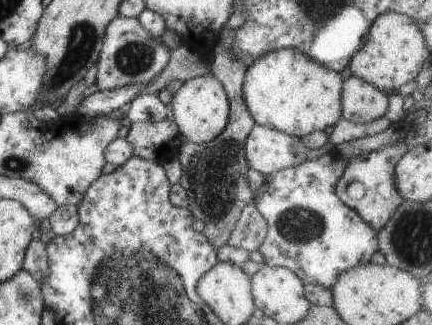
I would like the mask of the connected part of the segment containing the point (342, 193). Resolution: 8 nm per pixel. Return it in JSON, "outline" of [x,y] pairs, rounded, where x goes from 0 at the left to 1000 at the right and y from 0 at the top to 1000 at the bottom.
{"outline":[[[933,431],[870,465],[833,471],[806,492],[796,535],[780,560],[780,606],[806,640],[819,643],[873,717],[896,692],[921,631],[935,618],[917,572],[914,517],[942,462],[940,434]]]}

